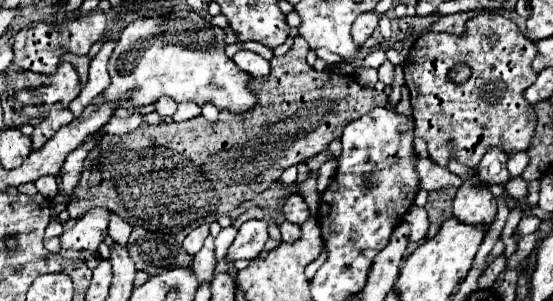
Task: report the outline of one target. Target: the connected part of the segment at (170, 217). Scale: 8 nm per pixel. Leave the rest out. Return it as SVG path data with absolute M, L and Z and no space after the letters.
M302 36L294 38L294 46L288 54L272 58L270 76L252 78L252 90L256 96L260 96L260 106L256 106L252 112L246 112L244 116L220 112L220 120L216 124L206 122L204 116L196 116L180 124L140 124L134 132L124 136L106 134L100 146L96 146L84 162L80 184L68 206L70 218L78 220L90 208L104 206L132 226L142 226L152 232L176 234L206 214L224 216L242 202L252 200L272 182L280 180L286 168L306 162L310 156L326 150L334 138L340 138L346 124L368 114L376 106L386 106L388 96L384 96L384 92L360 86L352 76L342 76L334 70L318 72L310 68L306 64L309 49Z

